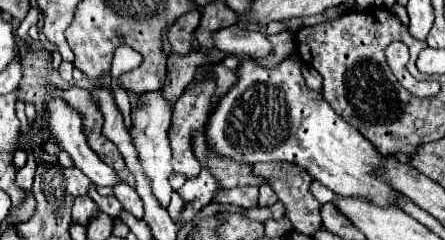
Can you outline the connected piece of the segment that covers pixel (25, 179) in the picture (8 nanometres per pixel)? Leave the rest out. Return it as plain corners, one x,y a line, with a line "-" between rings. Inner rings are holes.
27,145
25,146
25,149
28,150
28,158
25,166
18,171
18,174
16,174
16,184
18,184
19,188
22,188
22,190
28,192
32,189
36,171
35,169
37,168
38,163
36,162
33,152
30,151
30,147

